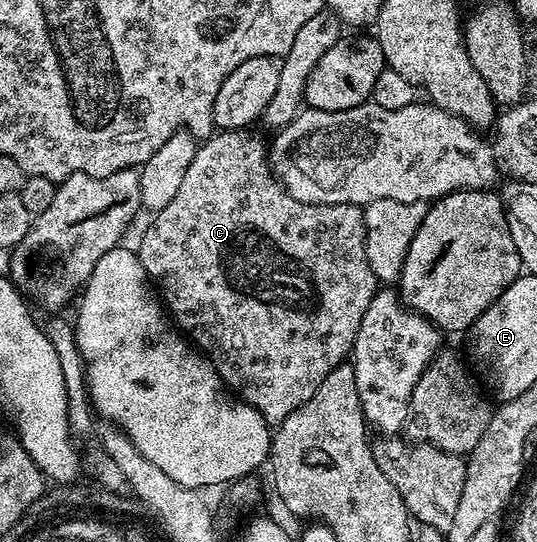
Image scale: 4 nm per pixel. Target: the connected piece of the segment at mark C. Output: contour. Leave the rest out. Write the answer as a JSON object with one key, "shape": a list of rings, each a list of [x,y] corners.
{"shape":[[[218,131],[195,148],[192,163],[188,163],[188,171],[184,171],[184,179],[176,190],[176,199],[172,199],[168,207],[157,213],[153,218],[154,222],[147,227],[142,242],[136,245],[136,252],[146,276],[160,294],[173,324],[209,357],[214,369],[222,376],[222,384],[227,390],[256,411],[260,411],[260,415],[268,423],[280,423],[288,419],[292,411],[308,403],[308,399],[316,395],[316,387],[324,383],[328,371],[343,364],[351,356],[354,340],[360,331],[360,319],[364,319],[368,303],[372,303],[380,288],[376,275],[372,275],[372,267],[368,267],[368,251],[364,251],[366,232],[362,211],[363,206],[360,205],[309,205],[292,199],[292,195],[286,193],[271,170],[265,140],[262,142],[260,138],[253,137],[250,131]]]}

